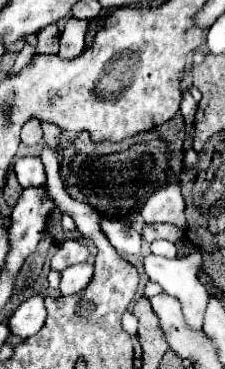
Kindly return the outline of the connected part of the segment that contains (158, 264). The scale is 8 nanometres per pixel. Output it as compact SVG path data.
M193 246L189 254L185 256L178 256L174 259L166 259L156 255L149 255L143 264L145 264L145 272L149 274L149 278L153 282L157 282L167 294L171 296L177 296L181 306L183 306L183 314L185 314L185 320L191 328L201 328L203 326L203 314L205 314L205 308L207 308L207 302L209 302L209 292L205 290L203 282L199 280L199 274L203 272L203 248L199 246Z

